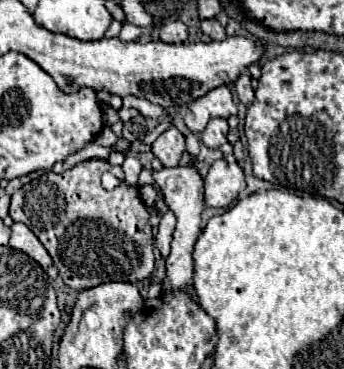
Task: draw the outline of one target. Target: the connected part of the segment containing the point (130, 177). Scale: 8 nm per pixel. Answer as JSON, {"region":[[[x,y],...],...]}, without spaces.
{"region":[[[127,156],[125,158],[125,162],[123,162],[123,172],[125,172],[125,180],[129,182],[129,184],[133,184],[133,186],[137,186],[137,176],[139,176],[139,170],[141,170],[141,166],[139,166],[139,160],[135,158],[135,156]]]}

